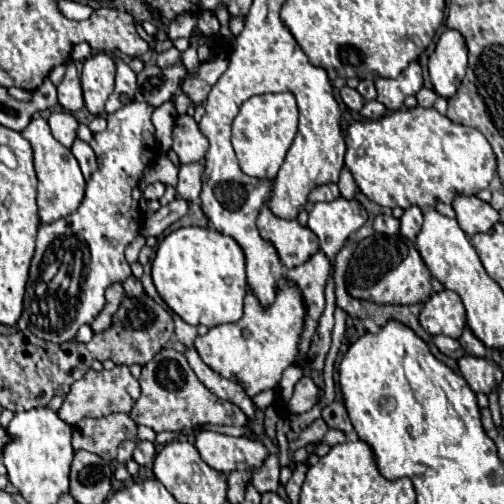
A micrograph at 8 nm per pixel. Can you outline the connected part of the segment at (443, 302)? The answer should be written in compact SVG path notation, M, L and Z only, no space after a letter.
M451 290L433 292L419 314L419 324L433 336L443 334L459 338L465 328L465 308L461 298Z

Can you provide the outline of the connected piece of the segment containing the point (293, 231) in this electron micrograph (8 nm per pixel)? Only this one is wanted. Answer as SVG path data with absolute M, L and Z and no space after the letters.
M267 206L261 210L257 224L263 238L277 248L287 268L307 262L319 250L319 240L309 228L299 226L297 220L277 218Z

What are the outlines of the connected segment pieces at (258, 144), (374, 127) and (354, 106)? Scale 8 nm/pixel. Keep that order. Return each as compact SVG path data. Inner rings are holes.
M291 92L261 94L241 104L241 110L233 120L233 148L235 148L239 166L245 174L255 178L267 178L267 180L275 178L297 134L297 116L299 116L297 104Z
M399 108L395 112L385 114L379 120L359 120L351 122L345 132L345 166L355 178L357 188L375 204L387 206L387 208L411 208L419 206L429 208L435 204L435 200L441 200L445 204L451 204L457 194L473 196L479 190L487 188L489 182L495 176L495 154L491 150L491 144L487 138L469 126L453 124L447 116L441 116L435 108Z
M343 86L341 88L341 98L355 112L359 112L363 108L363 104L365 104L365 98L355 88L349 88L349 86Z

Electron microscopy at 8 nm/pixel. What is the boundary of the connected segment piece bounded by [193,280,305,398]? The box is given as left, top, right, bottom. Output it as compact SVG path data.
M287 280L285 288L277 292L273 306L269 306L267 310L263 310L257 298L251 292L247 292L243 318L239 322L219 324L211 328L205 336L197 336L193 348L199 352L201 360L211 370L229 380L233 376L243 386L245 394L251 398L263 390L275 388L281 380L283 370L295 364L303 320L305 320L303 298L295 288L295 284Z

